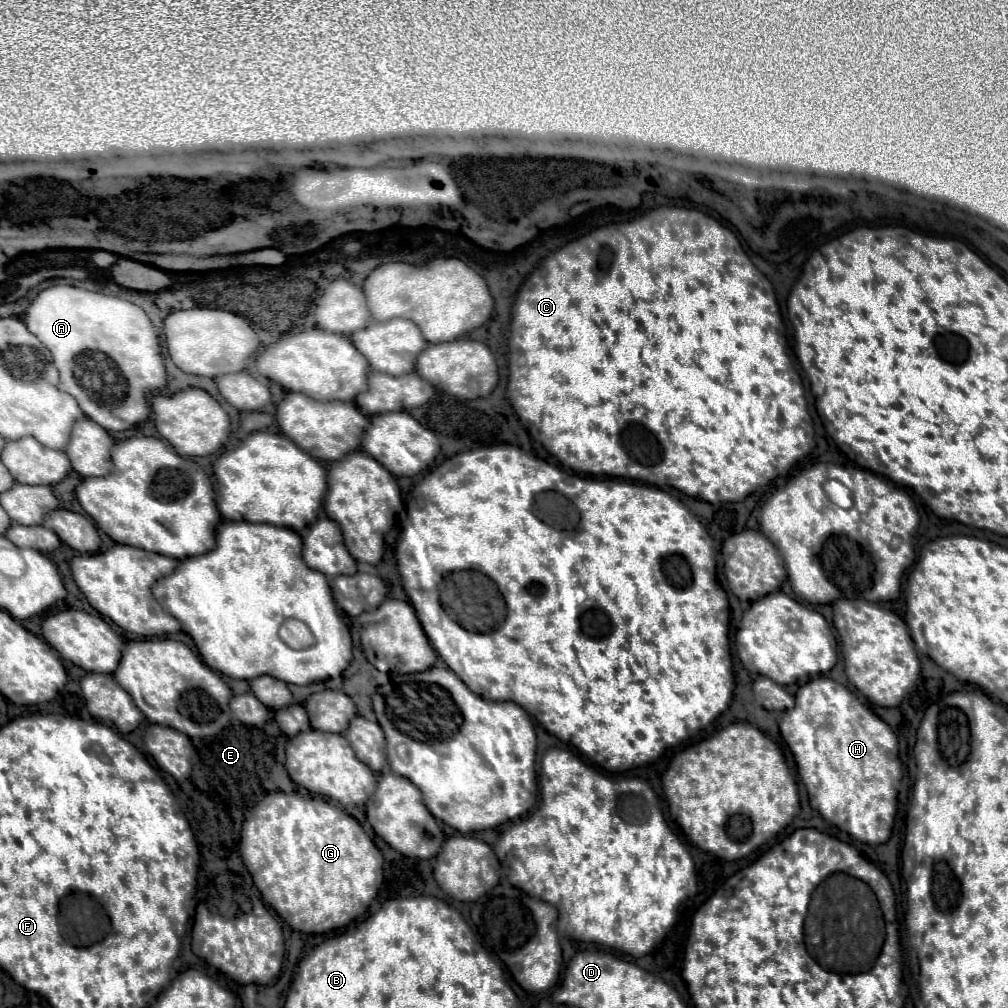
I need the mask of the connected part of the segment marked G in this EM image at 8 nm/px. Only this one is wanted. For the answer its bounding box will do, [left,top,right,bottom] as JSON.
[239,791,383,933]

